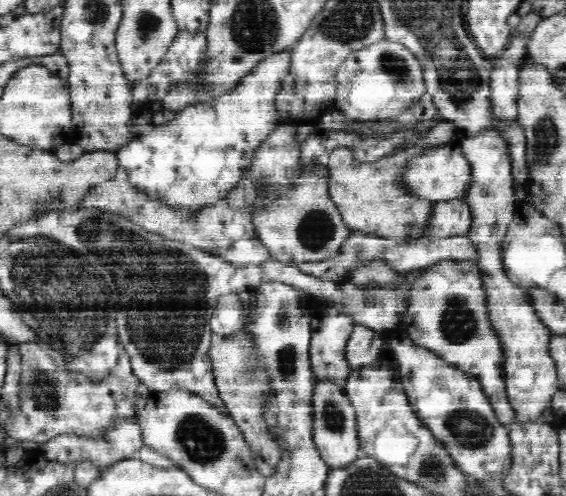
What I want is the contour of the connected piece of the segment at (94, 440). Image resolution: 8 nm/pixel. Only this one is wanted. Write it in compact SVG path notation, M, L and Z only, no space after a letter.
M136 413L130 418L120 414L120 417L111 418L111 422L105 427L105 430L98 435L78 435L70 432L57 435L42 444L42 454L48 460L63 463L92 463L101 470L114 466L118 461L136 457L140 448L145 446L142 427L138 422L139 414Z

